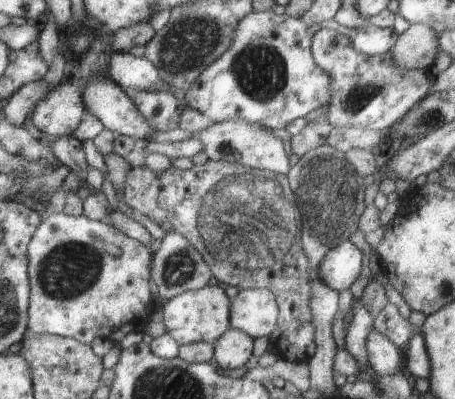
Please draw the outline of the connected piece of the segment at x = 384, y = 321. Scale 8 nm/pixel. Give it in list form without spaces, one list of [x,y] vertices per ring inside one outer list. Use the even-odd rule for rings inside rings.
[[[389,303],[375,318],[375,329],[393,341],[397,347],[408,346],[411,337],[418,332],[418,328],[411,324],[399,313],[399,307]]]

